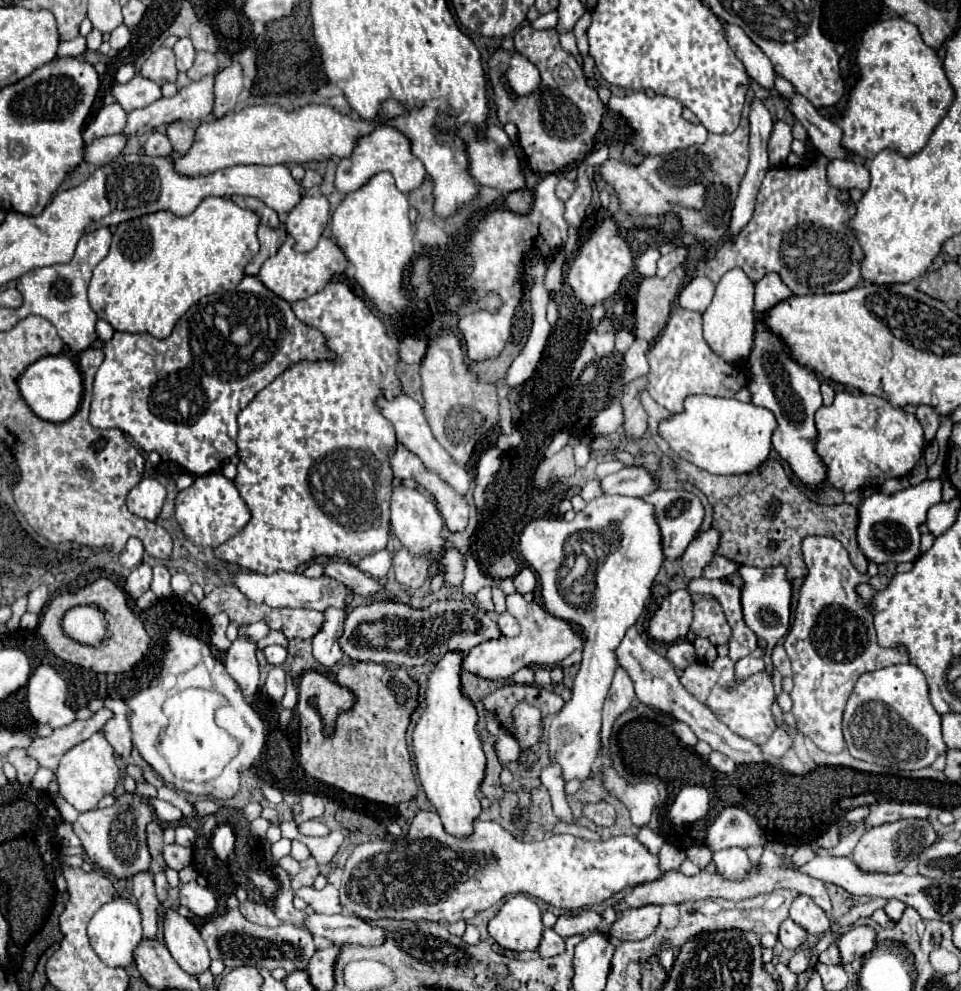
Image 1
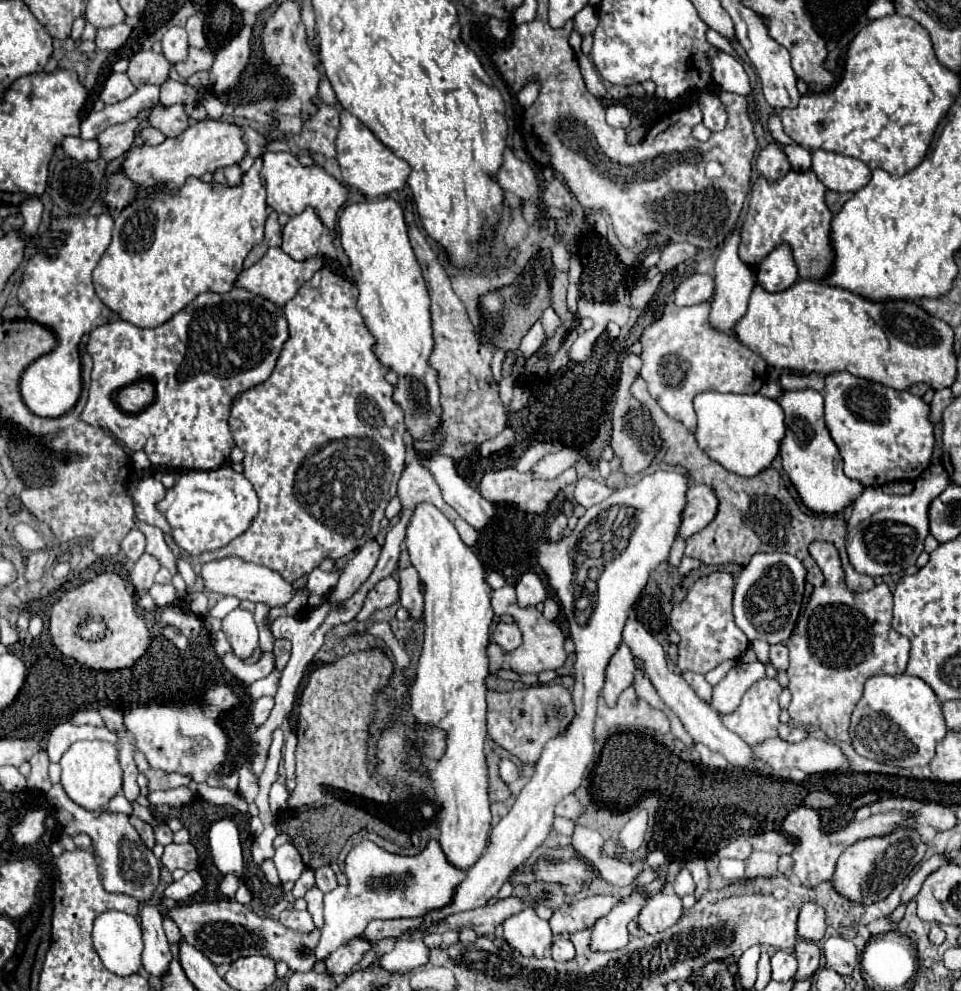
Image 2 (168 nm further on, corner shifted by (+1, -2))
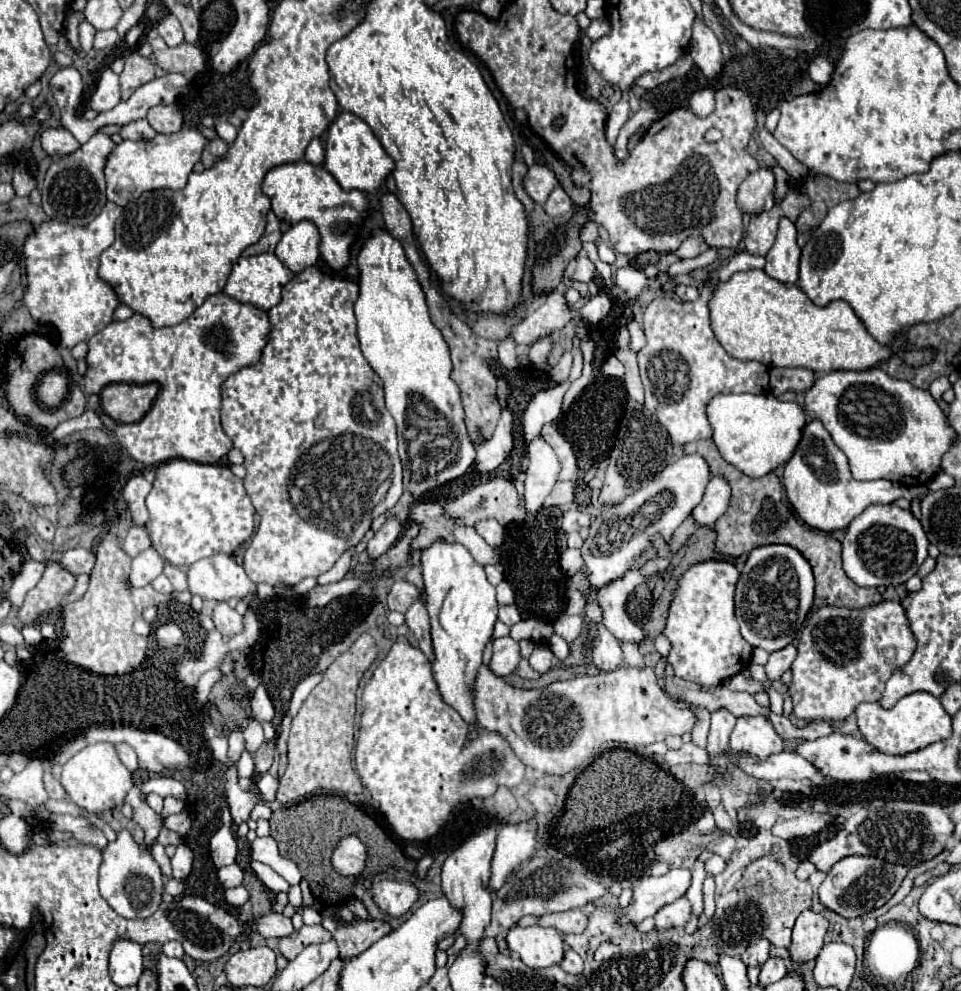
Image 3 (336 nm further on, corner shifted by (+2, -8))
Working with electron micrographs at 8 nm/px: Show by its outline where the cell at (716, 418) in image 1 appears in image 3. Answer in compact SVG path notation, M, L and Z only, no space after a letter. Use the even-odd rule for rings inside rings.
M718 394L706 406L706 416L712 428L712 440L722 458L750 478L762 478L780 464L786 464L794 454L800 430L806 424L806 416L796 402L780 402L772 394Z

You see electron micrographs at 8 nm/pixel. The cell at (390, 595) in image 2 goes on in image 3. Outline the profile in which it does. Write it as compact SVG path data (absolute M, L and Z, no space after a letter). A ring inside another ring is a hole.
M398 580L394 582L392 590L388 592L388 610L396 610L396 612L406 612L410 608L410 604L420 596L418 588L410 582Z

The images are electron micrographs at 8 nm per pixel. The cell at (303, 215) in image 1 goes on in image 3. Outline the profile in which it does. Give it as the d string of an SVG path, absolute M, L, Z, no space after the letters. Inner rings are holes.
M302 220L282 236L276 246L276 256L292 272L302 272L314 266L320 258L320 234L310 220Z

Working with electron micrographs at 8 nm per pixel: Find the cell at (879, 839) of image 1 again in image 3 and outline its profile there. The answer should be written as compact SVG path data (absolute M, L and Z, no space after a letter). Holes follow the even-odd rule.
M846 856L832 866L826 880L818 888L818 896L828 910L834 910L844 918L856 918L876 908L882 908L900 888L906 874L908 874L906 866L894 866L874 856Z

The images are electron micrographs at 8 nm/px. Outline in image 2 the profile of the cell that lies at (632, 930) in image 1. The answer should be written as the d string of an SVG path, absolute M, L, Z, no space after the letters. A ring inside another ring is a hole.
M665 888L663 892L655 894L647 902L637 922L647 934L655 934L655 932L661 932L673 926L681 918L681 914L683 914L681 896L677 896L673 888Z

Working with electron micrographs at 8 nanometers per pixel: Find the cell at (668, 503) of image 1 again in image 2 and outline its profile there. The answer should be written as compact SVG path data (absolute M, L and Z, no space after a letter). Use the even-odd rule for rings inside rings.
M693 484L687 490L687 512L683 512L683 524L679 530L681 538L691 538L695 532L703 530L717 514L715 490L707 484Z

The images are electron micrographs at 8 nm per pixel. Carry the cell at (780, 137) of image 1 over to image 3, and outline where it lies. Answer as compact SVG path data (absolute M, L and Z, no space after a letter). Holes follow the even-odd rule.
M762 166L754 174L748 174L738 190L738 206L742 212L756 214L770 210L776 202L774 198L774 170L772 166Z

